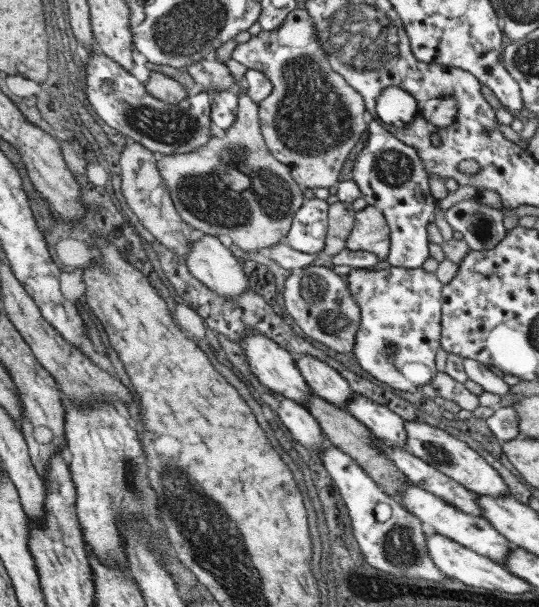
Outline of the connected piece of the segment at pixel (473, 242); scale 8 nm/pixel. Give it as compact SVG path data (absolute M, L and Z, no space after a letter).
M477 199L462 200L445 212L449 225L463 234L463 240L473 251L493 249L506 236L503 217L500 207L489 207Z

